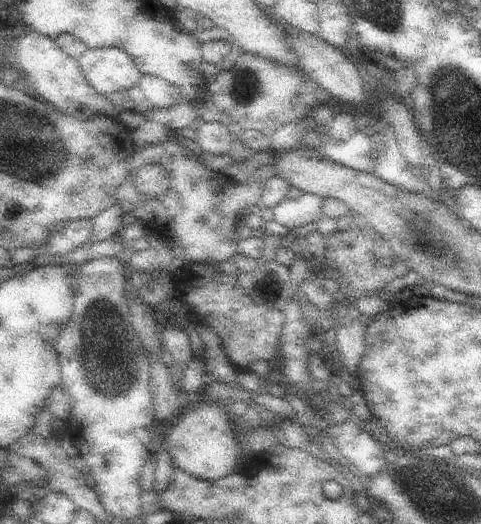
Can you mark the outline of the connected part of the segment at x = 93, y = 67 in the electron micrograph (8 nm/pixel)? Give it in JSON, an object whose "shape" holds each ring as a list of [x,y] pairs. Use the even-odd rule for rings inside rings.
{"shape":[[[87,47],[78,60],[87,82],[109,97],[140,84],[141,71],[131,55],[119,47]]]}

